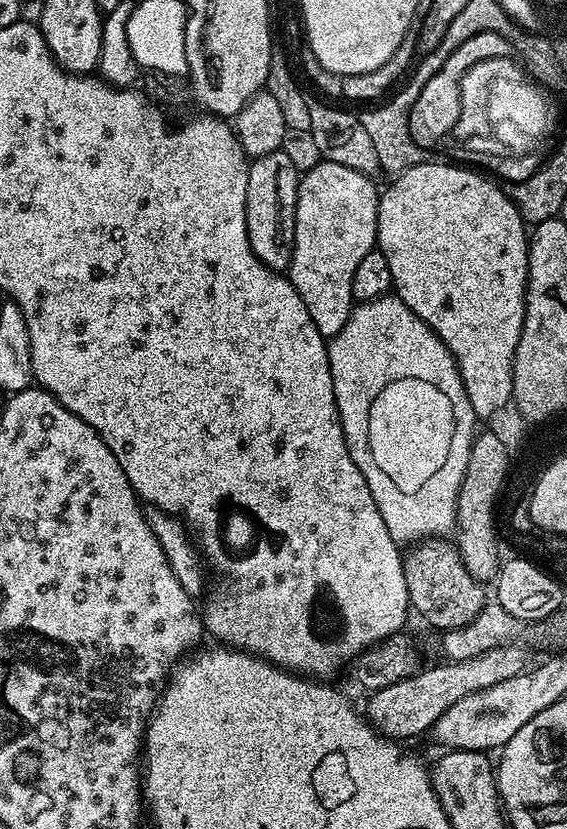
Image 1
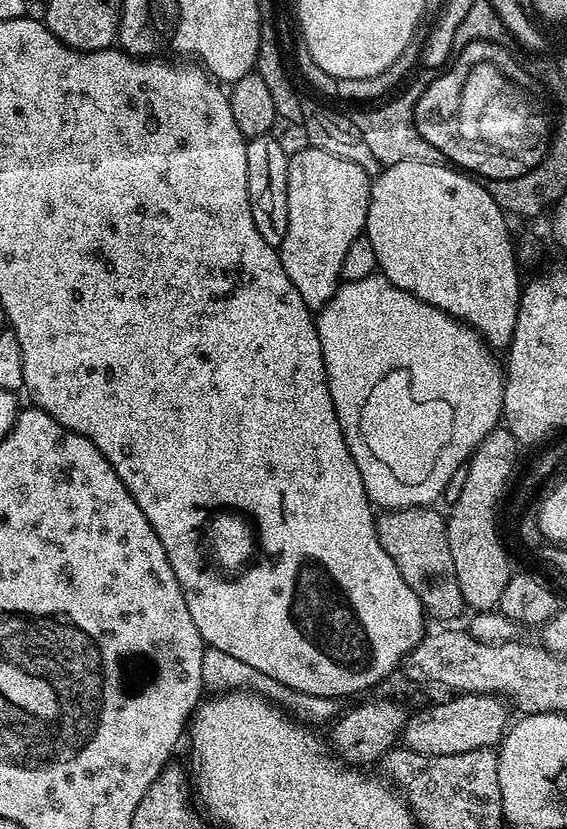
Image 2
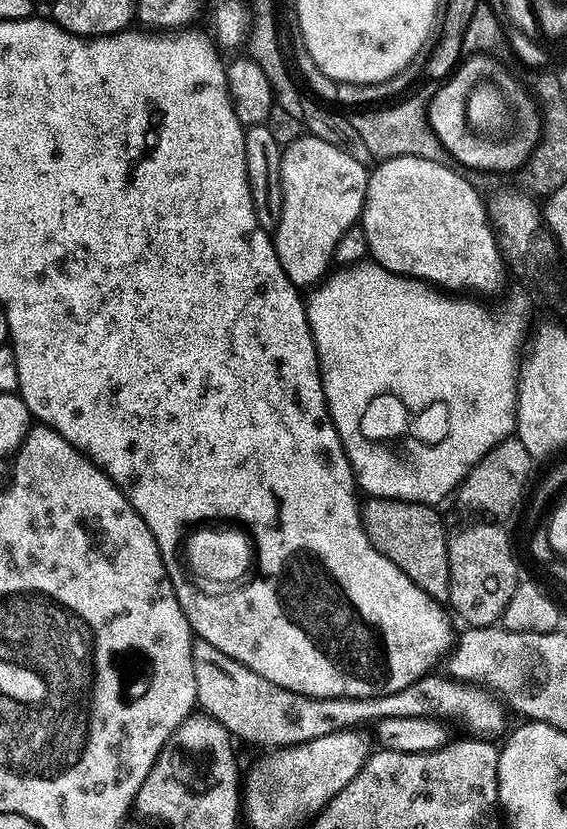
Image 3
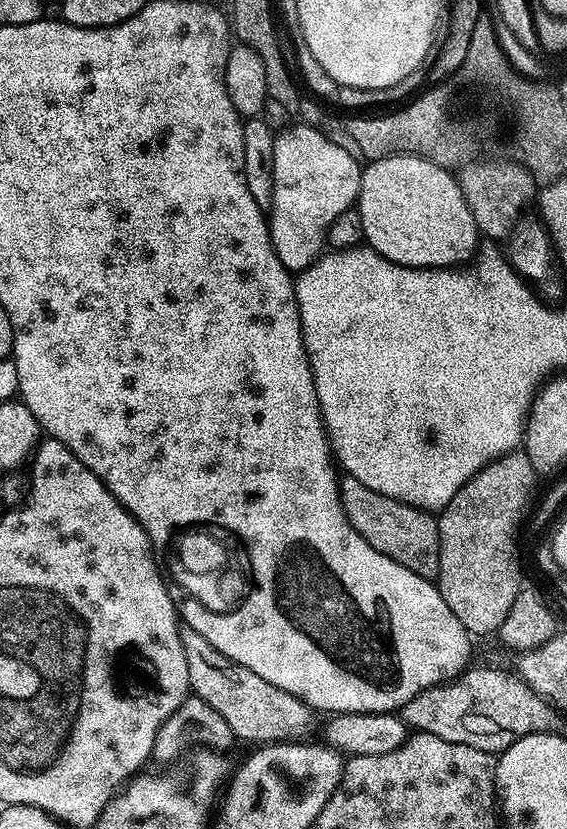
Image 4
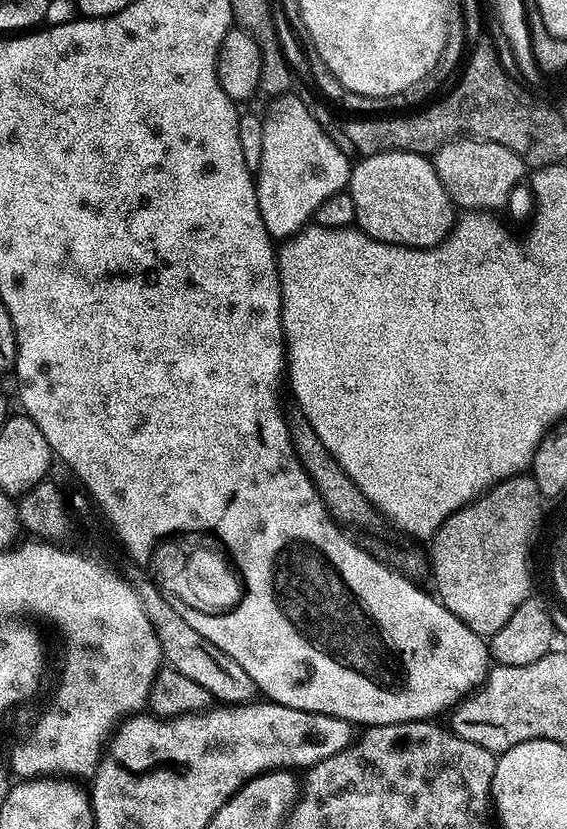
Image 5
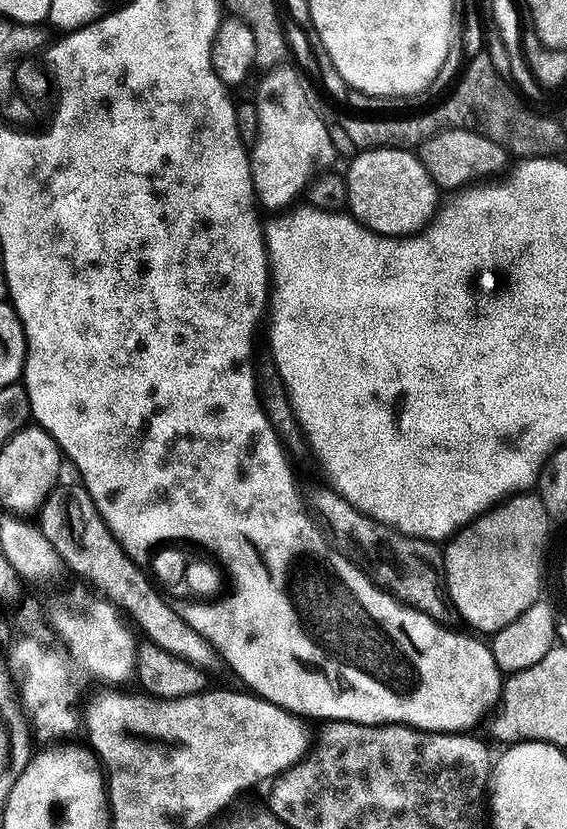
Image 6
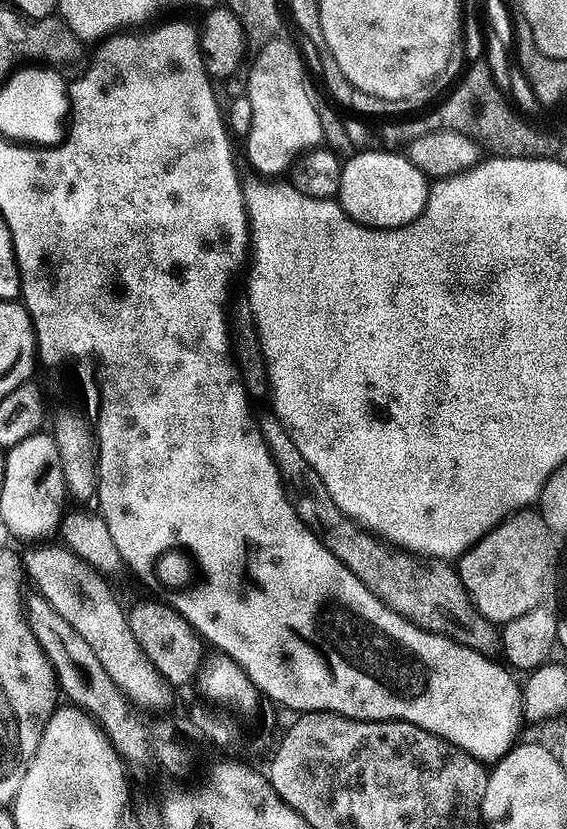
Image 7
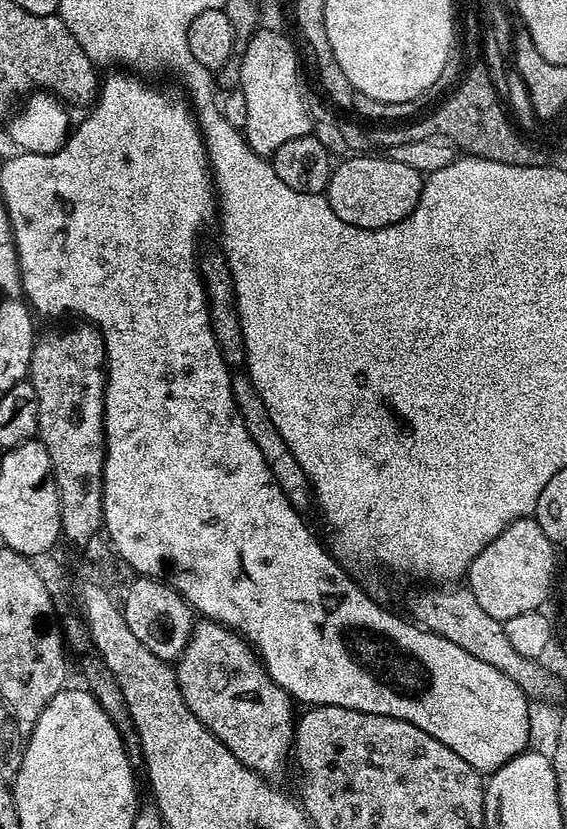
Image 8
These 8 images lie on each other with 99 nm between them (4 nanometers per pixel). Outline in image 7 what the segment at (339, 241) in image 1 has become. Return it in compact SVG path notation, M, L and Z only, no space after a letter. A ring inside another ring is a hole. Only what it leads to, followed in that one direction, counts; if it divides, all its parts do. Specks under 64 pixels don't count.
M277 38L265 45L255 55L256 61L248 72L246 94L250 98L252 117L250 134L243 144L248 151L249 166L264 178L283 177L280 175L287 173L302 156L320 148L324 138L322 122L318 122L318 113L314 111L314 92L308 89L304 60L299 50L284 39Z

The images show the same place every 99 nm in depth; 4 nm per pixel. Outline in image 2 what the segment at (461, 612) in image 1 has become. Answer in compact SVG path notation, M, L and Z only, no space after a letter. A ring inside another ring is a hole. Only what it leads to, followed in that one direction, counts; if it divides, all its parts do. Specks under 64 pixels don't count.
M425 506L381 511L376 517L376 533L378 542L382 542L382 550L386 550L386 554L390 554L390 558L394 562L394 566L398 566L398 574L402 574L406 586L410 586L410 590L414 590L414 594L418 594L425 613L431 619L433 616L436 620L452 622L460 611L465 611L466 605L462 598L462 590L458 590L458 574L454 574L454 558L450 554L450 542L448 541L448 522L445 513L443 511L440 513L438 509L439 507L436 506Z

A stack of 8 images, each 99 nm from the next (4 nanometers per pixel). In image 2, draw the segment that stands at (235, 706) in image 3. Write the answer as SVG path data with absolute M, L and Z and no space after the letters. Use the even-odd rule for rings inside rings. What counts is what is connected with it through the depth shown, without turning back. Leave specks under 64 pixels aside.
M205 647L202 654L202 682L205 689L213 693L223 694L225 692L235 692L237 690L251 690L258 696L280 705L293 720L299 720L301 724L317 726L316 724L327 725L335 721L338 716L336 712L337 697L319 696L318 694L306 694L270 678L270 674L262 674L262 670L254 670L254 666L246 666L246 662L241 662L238 658L233 658L231 654L225 654L217 648Z

